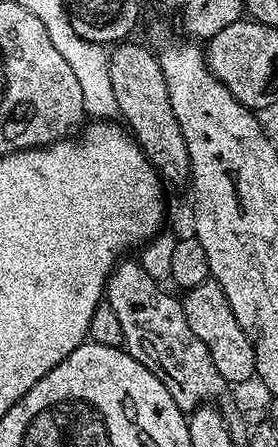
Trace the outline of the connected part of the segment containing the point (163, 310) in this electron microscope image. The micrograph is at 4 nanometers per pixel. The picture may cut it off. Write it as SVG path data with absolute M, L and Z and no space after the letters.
M131 259L120 260L116 265L105 290L105 301L121 323L127 353L165 383L165 391L173 395L173 403L177 403L179 409L194 411L201 405L218 402L218 397L229 389L229 383L221 371L213 367L205 343L193 335L193 327L189 327L189 319L185 319L182 300L166 293L164 286L154 281L138 260L127 260Z

